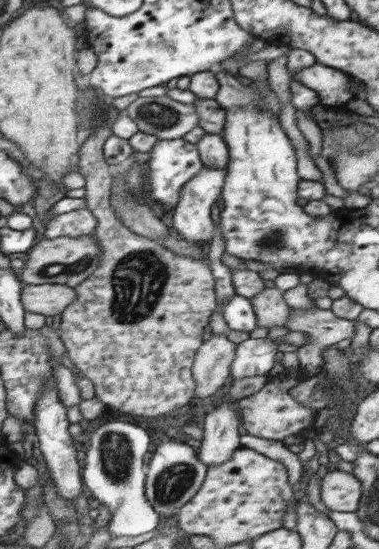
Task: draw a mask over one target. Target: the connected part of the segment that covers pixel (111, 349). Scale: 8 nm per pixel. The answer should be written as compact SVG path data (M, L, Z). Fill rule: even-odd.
M103 115L97 116L95 130L79 148L75 162L85 176L87 209L97 220L95 238L101 246L100 265L84 282L75 287L77 297L57 317L56 330L66 347L75 371L91 380L95 397L108 408L135 416L160 416L170 411L179 413L194 402L195 380L191 373L197 350L204 343L204 328L216 308L214 277L209 264L177 256L156 241L133 234L116 216L111 206L110 166L105 161L103 146L112 124Z

